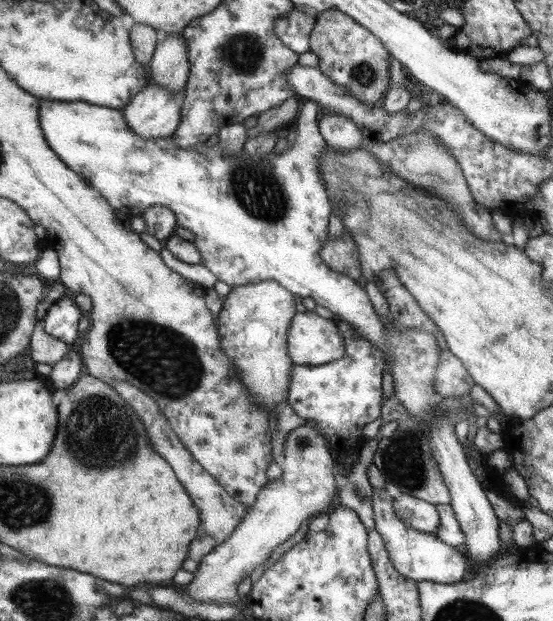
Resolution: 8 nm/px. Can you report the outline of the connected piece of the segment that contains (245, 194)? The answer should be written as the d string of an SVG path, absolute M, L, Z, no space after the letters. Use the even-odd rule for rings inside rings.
M40 100L39 104L41 131L44 131L49 147L69 168L105 195L114 208L129 211L132 216L143 215L151 206L162 205L171 208L176 213L179 225L196 235L193 243L201 254L202 264L208 267L219 281L224 281L232 287L276 281L295 295L301 295L303 298L311 297L317 304L332 311L341 319L340 321L352 324L357 333L369 340L378 350L384 351L385 355L392 355L393 361L389 361L389 367L395 397L397 401L403 403L405 415L419 418L429 433L429 447L433 450L442 478L450 491L449 506L453 509L461 531L465 534L464 554L479 565L485 565L499 555L499 549L502 549L502 542L499 539L500 519L493 511L477 472L466 455L466 445L460 444L457 439L455 423L435 414L435 402L438 397L433 387L435 381L433 377L440 354L435 336L422 329L396 327L390 314L390 328L384 331L385 324L379 320L379 314L373 309L365 289L361 288L355 279L333 271L320 255L324 243L329 240L328 227L331 225L334 208L319 168L320 157L324 149L329 149L329 146L326 145L324 136L320 134L317 102L307 100L303 108L299 109L291 147L285 148L281 154L274 155L271 152L267 156L259 157L246 157L242 153L229 155L218 145L207 147L205 142L198 143L193 148L181 149L174 145L172 136L143 139L128 128L123 110L87 102Z

